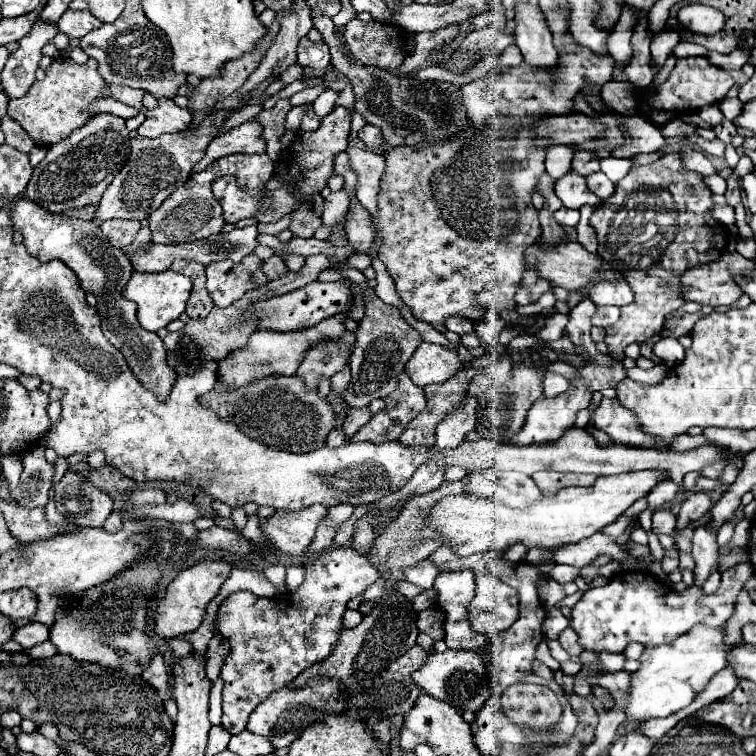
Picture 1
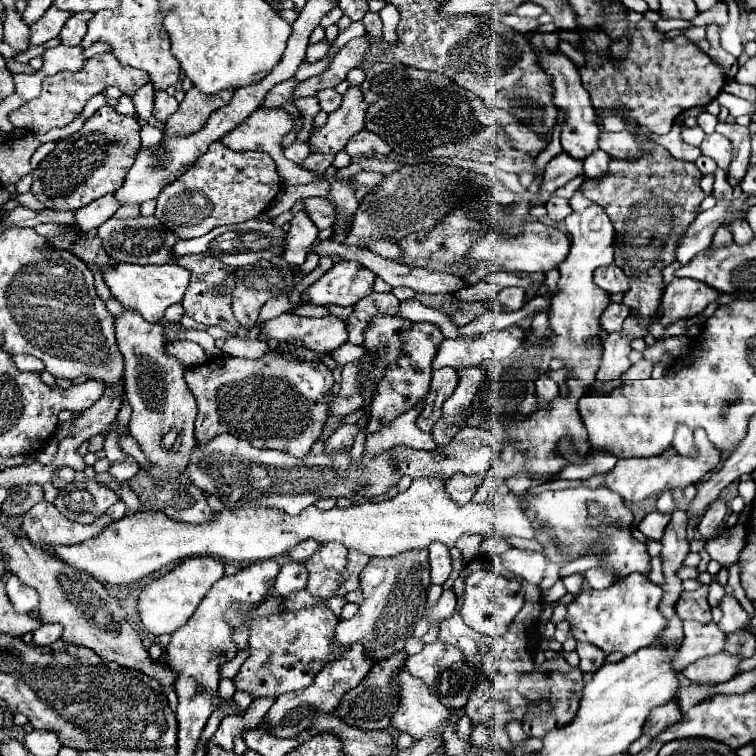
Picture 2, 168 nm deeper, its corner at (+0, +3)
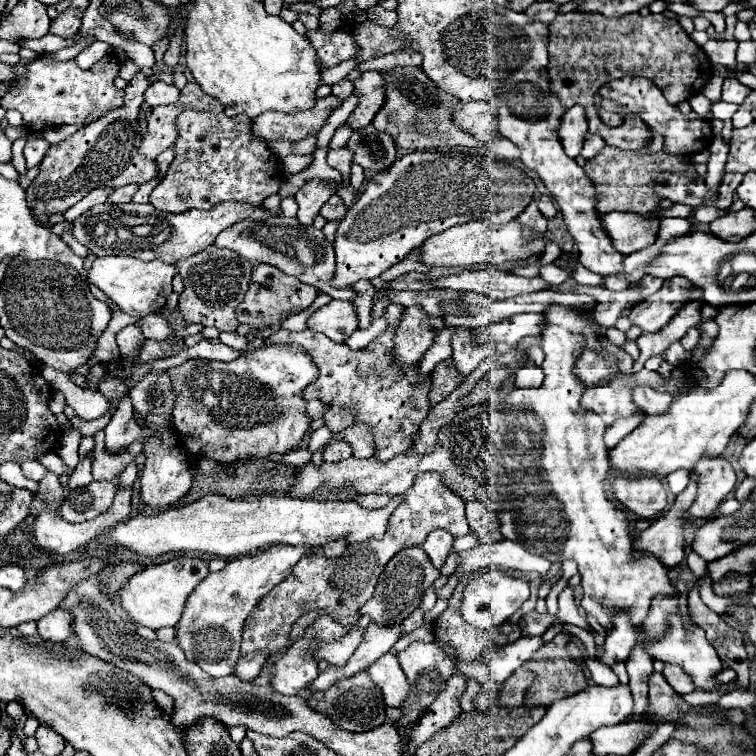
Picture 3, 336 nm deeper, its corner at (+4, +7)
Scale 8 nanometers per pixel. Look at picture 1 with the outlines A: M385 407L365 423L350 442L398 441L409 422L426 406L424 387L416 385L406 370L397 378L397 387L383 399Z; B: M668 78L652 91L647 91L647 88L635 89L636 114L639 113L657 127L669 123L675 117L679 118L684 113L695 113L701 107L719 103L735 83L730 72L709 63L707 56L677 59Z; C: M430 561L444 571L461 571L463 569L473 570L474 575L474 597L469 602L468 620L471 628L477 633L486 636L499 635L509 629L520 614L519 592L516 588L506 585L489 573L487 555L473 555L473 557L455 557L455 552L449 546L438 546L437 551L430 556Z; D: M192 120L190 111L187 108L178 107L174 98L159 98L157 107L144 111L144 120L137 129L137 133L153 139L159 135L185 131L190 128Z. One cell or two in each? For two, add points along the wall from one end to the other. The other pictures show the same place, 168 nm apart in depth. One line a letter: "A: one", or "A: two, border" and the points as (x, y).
A: one
B: one
C: one
D: one

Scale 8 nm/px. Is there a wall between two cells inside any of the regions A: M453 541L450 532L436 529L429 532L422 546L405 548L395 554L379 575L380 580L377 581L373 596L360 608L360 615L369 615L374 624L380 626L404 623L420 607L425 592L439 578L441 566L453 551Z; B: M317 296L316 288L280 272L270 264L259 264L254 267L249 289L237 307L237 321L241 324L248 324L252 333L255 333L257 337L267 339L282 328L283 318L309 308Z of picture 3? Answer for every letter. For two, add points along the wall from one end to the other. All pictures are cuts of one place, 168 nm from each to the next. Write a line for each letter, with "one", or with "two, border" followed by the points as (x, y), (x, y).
A: two, border (422, 546), (432, 564), (439, 569)
B: one

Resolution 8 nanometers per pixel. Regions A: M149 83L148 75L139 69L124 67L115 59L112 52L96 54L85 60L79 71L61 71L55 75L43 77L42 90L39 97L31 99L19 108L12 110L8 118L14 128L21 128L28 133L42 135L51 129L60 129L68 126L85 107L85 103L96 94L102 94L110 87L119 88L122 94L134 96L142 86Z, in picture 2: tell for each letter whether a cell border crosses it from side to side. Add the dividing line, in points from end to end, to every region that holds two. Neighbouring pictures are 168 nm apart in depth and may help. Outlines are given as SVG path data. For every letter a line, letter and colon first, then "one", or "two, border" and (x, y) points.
A: one

